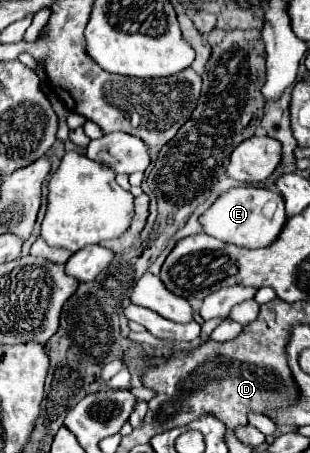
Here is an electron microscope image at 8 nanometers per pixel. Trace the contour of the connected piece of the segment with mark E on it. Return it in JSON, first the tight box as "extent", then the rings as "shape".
{"extent":[199,187,287,249],"shape":[[[233,187],[217,197],[217,201],[199,217],[203,233],[223,241],[233,243],[247,249],[259,249],[271,245],[277,235],[281,233],[283,225],[287,221],[283,199],[279,193],[263,189],[263,187]]]}

